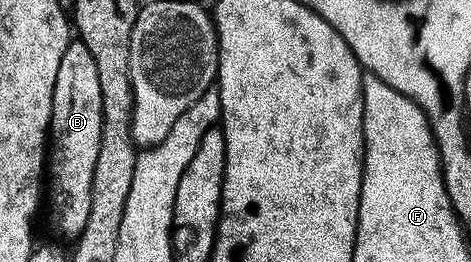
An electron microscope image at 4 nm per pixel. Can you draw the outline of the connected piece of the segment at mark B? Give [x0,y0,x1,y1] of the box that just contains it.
[47,40,102,238]

